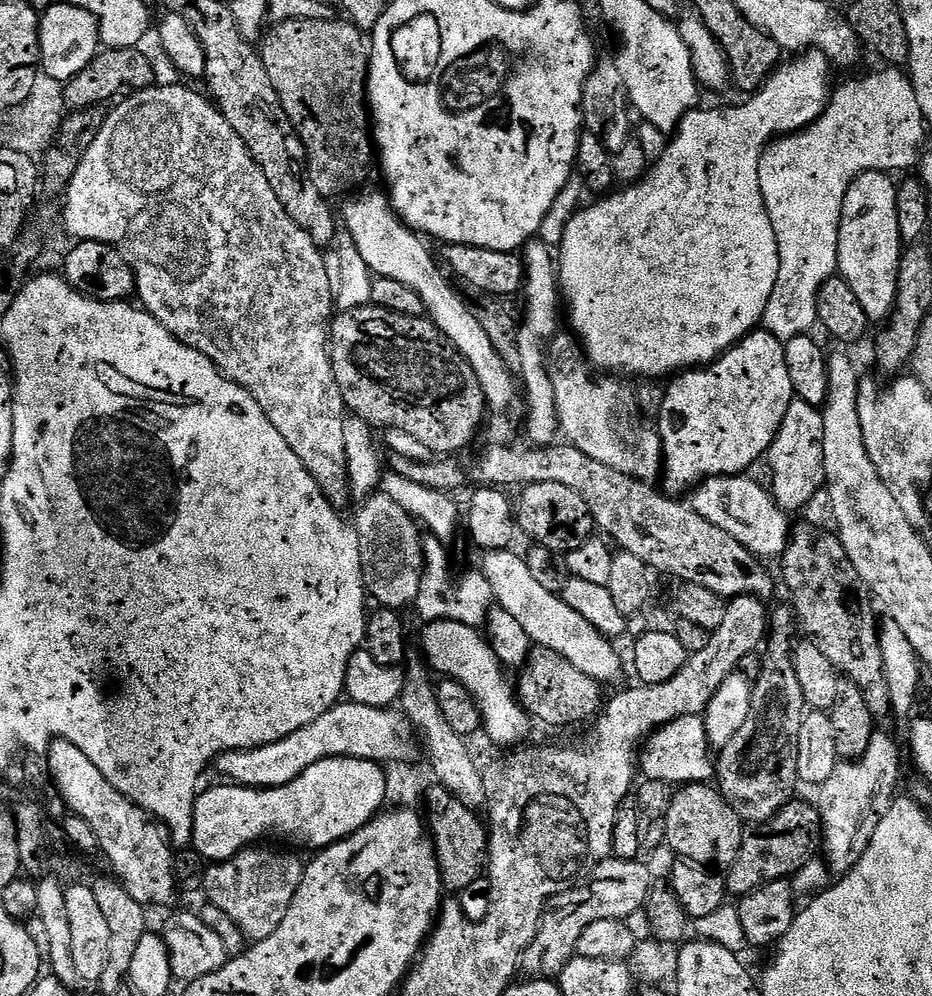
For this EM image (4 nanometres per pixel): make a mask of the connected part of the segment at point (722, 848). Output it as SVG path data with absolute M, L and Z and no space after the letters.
M708 782L691 783L675 793L670 811L670 844L672 842L676 847L677 857L709 866L731 866L739 858L744 844L745 817L739 807L736 809L718 789L711 786Z

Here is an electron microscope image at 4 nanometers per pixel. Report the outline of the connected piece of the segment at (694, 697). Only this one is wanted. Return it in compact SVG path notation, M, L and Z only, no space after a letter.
M757 595L736 596L725 605L724 620L720 623L715 632L708 648L704 648L689 657L687 664L672 679L664 683L656 684L638 684L636 688L630 688L616 695L609 703L605 703L603 710L599 713L597 720L593 723L594 732L616 732L616 736L624 736L628 744L624 748L632 748L632 751L639 753L641 740L651 737L657 728L664 727L670 721L677 720L678 717L700 716L706 712L712 704L713 698L717 696L722 685L735 672L742 660L748 657L760 644L765 640L770 628L770 610L767 609L765 602Z

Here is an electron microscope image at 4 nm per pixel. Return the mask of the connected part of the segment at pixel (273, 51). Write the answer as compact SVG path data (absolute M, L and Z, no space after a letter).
M329 18L326 20L307 20L294 19L284 20L275 25L272 33L268 37L265 35L264 48L262 44L262 55L264 65L270 74L270 82L274 86L274 90L280 95L282 106L286 110L286 114L291 118L292 124L296 128L296 133L300 135L300 141L306 146L308 151L308 163L314 173L314 186L318 186L318 190L322 190L322 194L329 198L340 196L343 192L348 192L351 188L363 185L369 178L364 175L364 168L368 168L368 136L373 129L370 127L370 104L366 99L366 89L368 86L368 69L372 64L372 41L369 33L361 28L359 24L351 19L336 20L337 18Z

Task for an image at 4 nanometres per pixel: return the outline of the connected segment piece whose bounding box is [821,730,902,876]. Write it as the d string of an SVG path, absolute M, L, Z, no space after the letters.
M878 730L873 733L863 756L839 763L826 781L828 808L823 809L821 817L824 852L827 852L828 862L837 870L837 875L845 875L855 868L882 818L892 809L898 796L901 764L902 754L895 738Z

